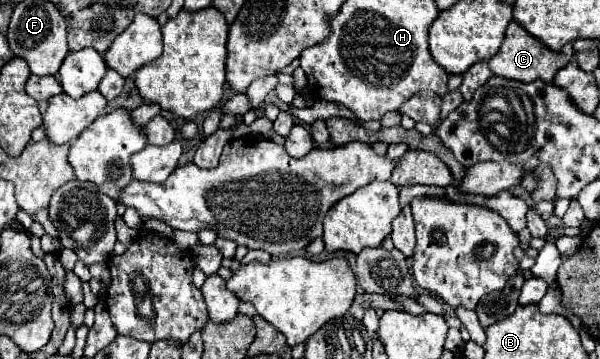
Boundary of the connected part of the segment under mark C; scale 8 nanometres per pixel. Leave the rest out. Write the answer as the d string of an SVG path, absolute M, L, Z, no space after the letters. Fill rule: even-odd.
M511 22L505 32L505 40L501 44L501 50L489 60L489 68L495 76L507 78L507 80L517 80L517 82L533 82L533 80L543 80L543 82L553 82L555 74L569 64L573 58L573 48L571 44L565 44L563 50L555 52L543 46L537 38L527 34L517 22Z

